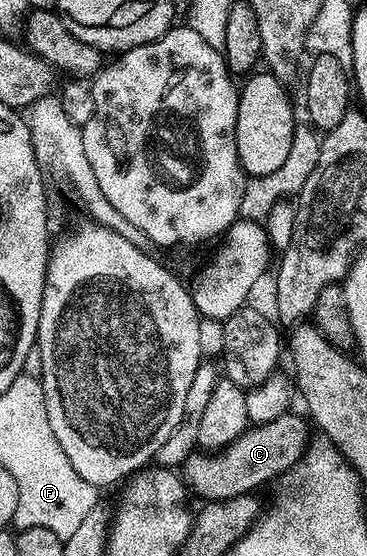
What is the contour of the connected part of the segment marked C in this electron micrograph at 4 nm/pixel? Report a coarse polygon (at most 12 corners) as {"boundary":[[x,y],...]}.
{"boundary":[[288,411],[227,448],[197,450],[182,477],[201,501],[255,493],[289,472],[310,424]]}

